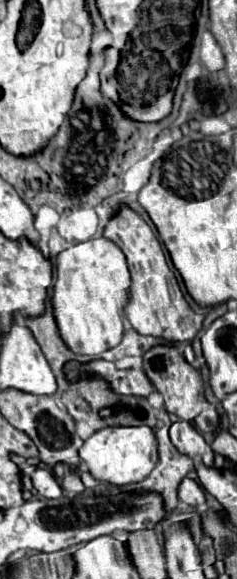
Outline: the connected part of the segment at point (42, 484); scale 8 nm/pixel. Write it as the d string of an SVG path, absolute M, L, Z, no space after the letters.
M37 467L37 469L33 471L31 479L33 479L33 487L39 491L41 497L47 497L47 499L57 499L57 497L61 497L61 485L59 485L59 481L53 477L51 471Z

